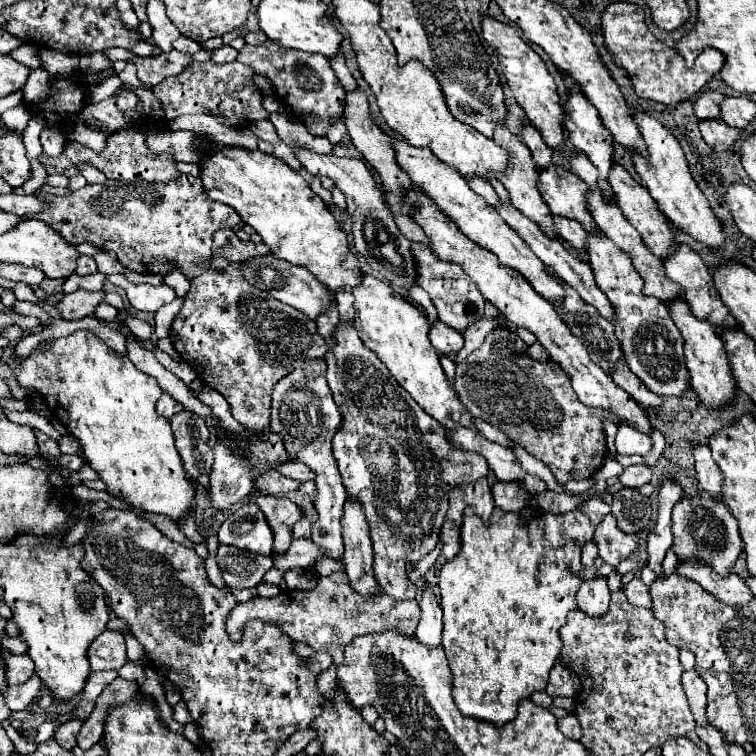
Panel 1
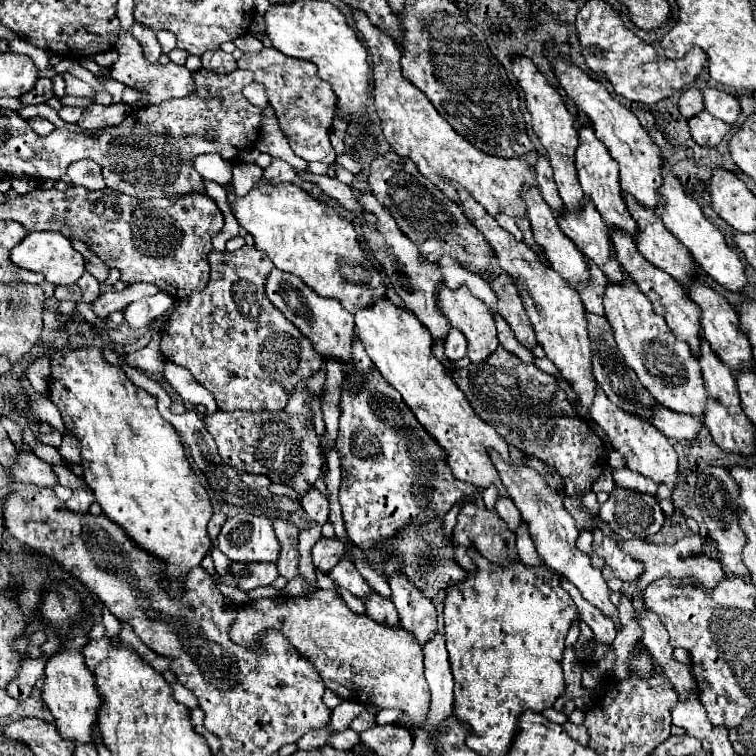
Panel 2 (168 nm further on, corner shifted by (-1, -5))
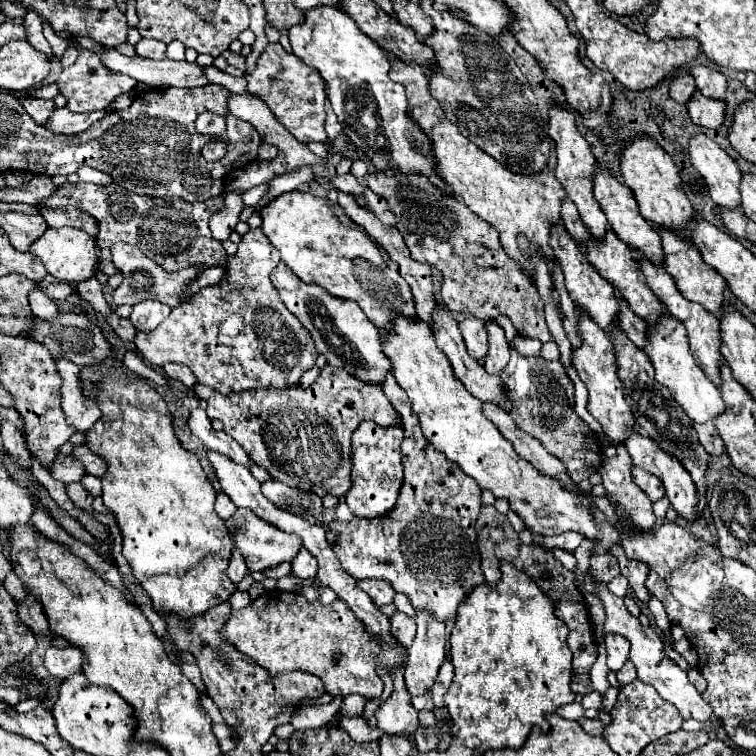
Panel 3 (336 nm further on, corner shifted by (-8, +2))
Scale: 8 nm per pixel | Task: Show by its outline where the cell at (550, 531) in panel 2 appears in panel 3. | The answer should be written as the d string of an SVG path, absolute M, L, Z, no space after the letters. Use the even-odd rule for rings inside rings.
M593 578L593 586L595 586L595 596L603 602L605 606L605 612L607 612L607 620L605 620L605 632L617 632L621 636L625 636L629 642L631 642L631 662L635 664L637 668L637 678L645 684L651 684L663 700L671 702L673 706L679 708L683 720L689 720L689 718L695 718L699 720L709 732L719 732L723 730L721 728L721 720L717 720L713 716L713 708L709 708L709 704L705 704L705 698L701 696L701 692L697 692L697 688L689 682L687 678L687 672L681 670L663 650L663 642L659 638L659 634L651 628L651 626L641 626L639 620L627 612L625 604L623 604L623 598L615 596L609 588L607 588L607 582L603 580L597 580Z

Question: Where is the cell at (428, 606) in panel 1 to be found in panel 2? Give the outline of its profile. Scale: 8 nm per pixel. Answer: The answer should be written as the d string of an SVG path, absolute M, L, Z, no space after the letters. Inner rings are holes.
M436 635L430 639L424 647L424 675L430 685L432 701L430 701L430 711L428 711L428 723L432 729L438 729L440 733L446 733L442 723L452 715L452 689L454 689L454 679L450 671L450 661L446 655L446 643L444 635Z

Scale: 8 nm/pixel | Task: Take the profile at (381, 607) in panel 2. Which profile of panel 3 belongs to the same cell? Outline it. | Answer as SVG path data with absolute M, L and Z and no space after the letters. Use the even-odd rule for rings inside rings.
M395 612L391 618L391 634L397 642L401 642L403 646L411 646L413 636L415 636L415 620L403 612Z

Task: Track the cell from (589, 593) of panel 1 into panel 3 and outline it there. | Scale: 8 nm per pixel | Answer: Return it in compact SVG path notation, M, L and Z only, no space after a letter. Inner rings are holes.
M605 634L605 648L607 648L609 670L617 672L629 658L629 642L619 634Z

